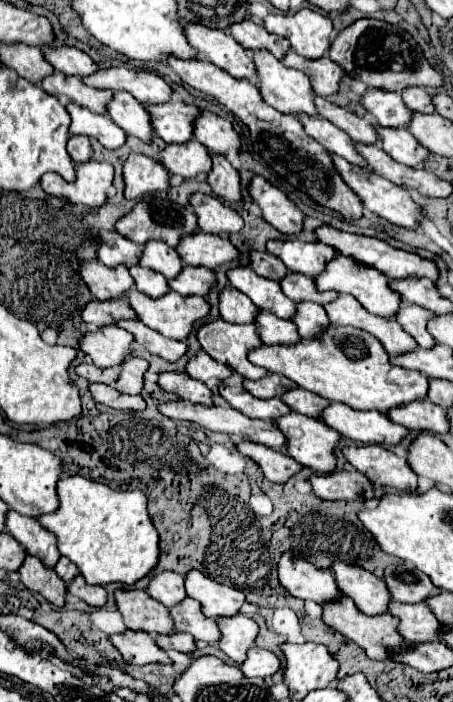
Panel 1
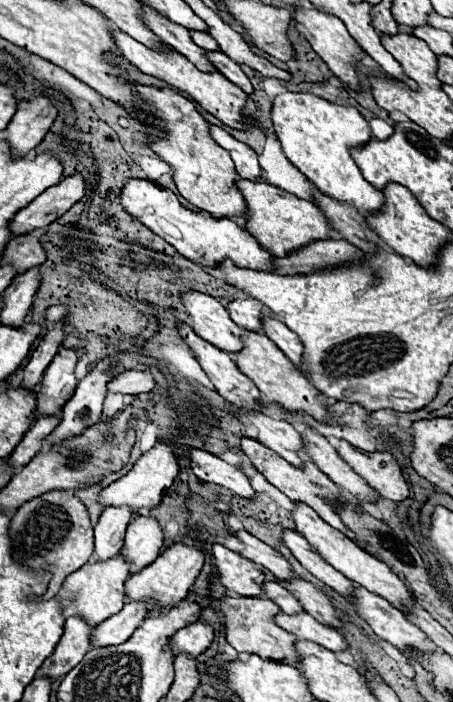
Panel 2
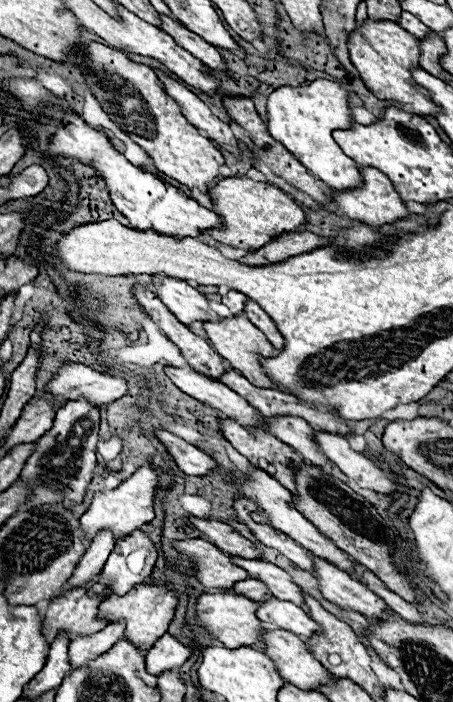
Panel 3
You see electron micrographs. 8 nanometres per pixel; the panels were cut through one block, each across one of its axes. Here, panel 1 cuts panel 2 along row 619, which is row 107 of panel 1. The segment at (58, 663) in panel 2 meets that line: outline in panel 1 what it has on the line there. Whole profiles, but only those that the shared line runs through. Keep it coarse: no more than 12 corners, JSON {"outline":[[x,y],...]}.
{"outline":[[68,104],[70,132],[94,136],[104,148],[126,144],[108,116]]}

